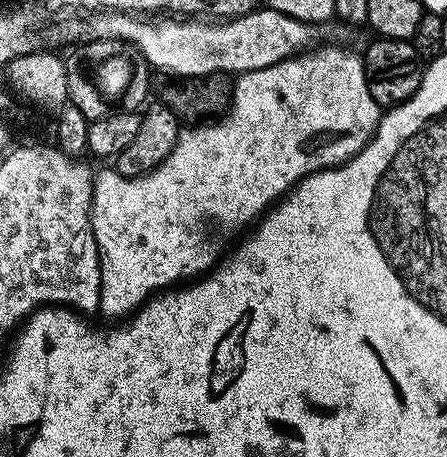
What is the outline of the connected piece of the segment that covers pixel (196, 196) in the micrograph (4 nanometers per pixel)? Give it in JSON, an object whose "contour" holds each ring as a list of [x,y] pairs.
{"contour":[[[325,45],[273,63],[273,67],[238,74],[233,81],[230,109],[210,123],[184,128],[173,151],[153,171],[140,177],[122,177],[114,167],[107,167],[94,174],[91,230],[99,248],[100,314],[126,319],[140,305],[146,305],[152,295],[206,274],[220,256],[219,245],[211,238],[211,224],[219,229],[250,226],[303,178],[322,169],[334,169],[371,142],[379,126],[381,107],[369,95],[362,56]]]}

